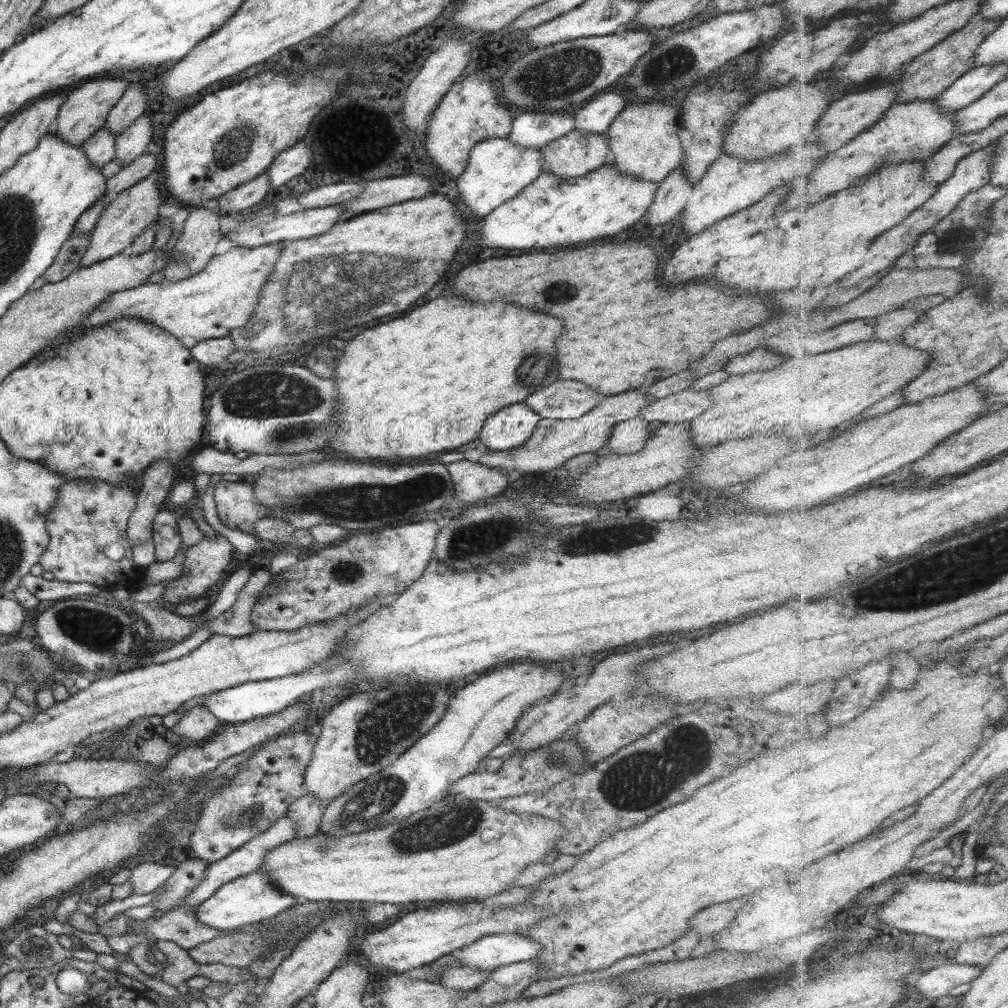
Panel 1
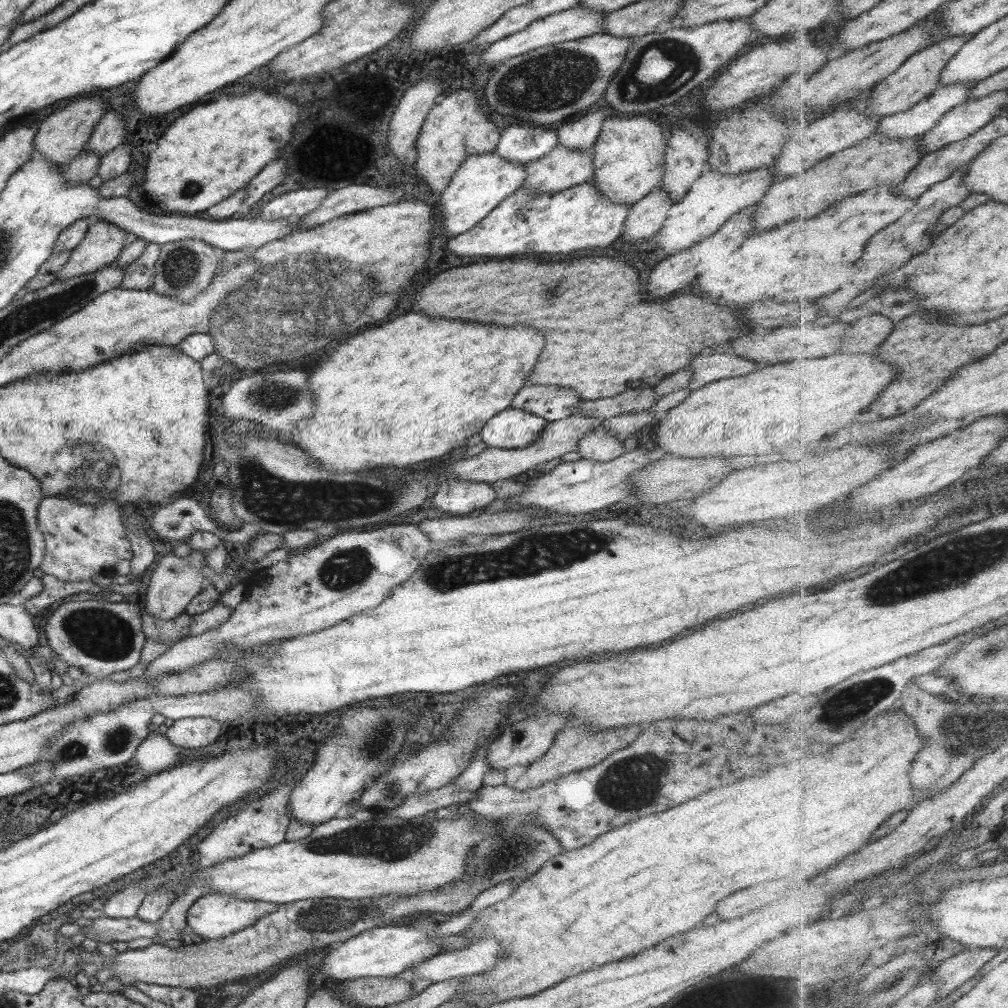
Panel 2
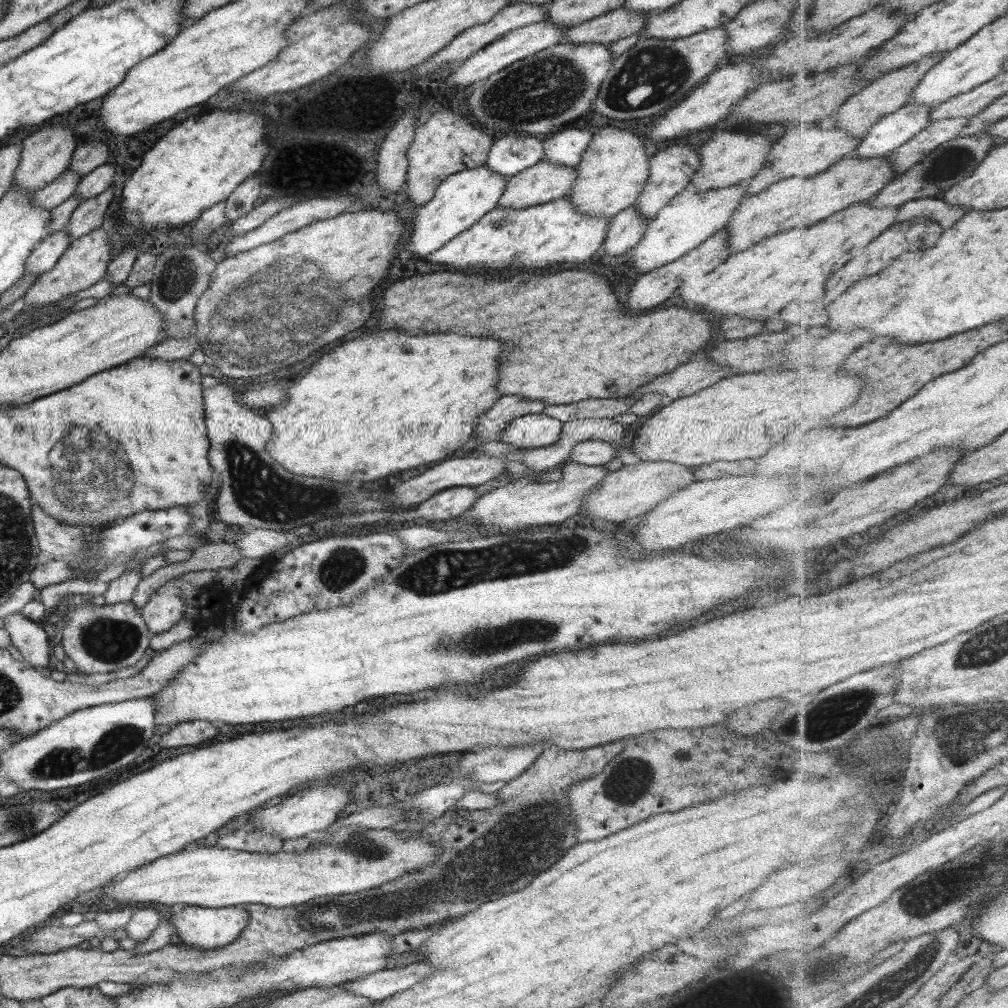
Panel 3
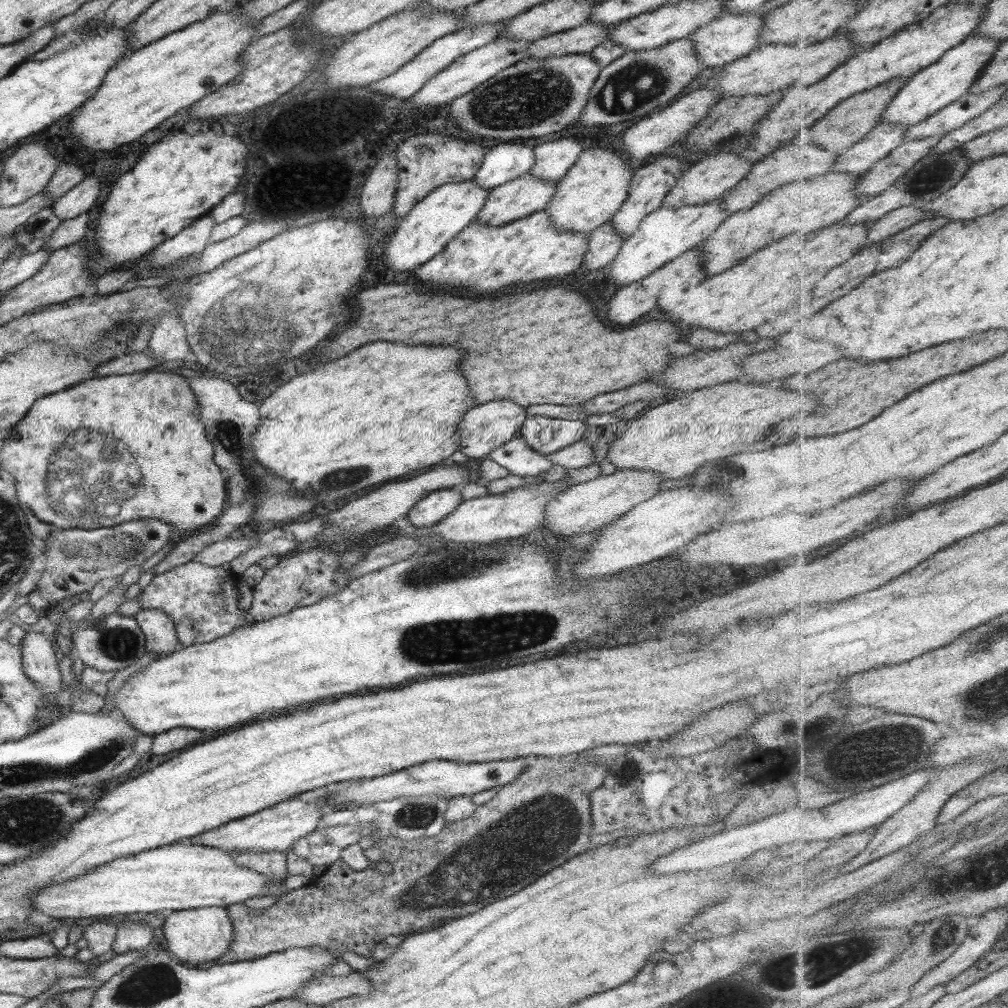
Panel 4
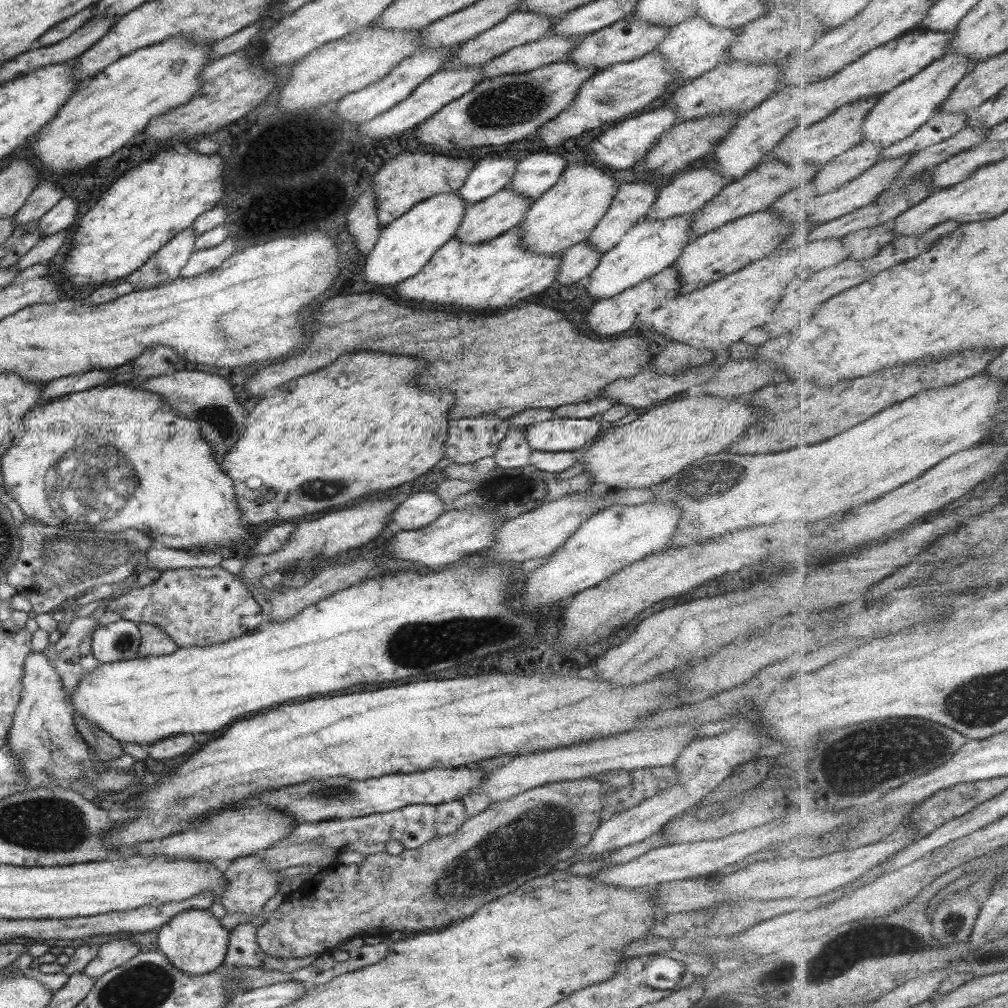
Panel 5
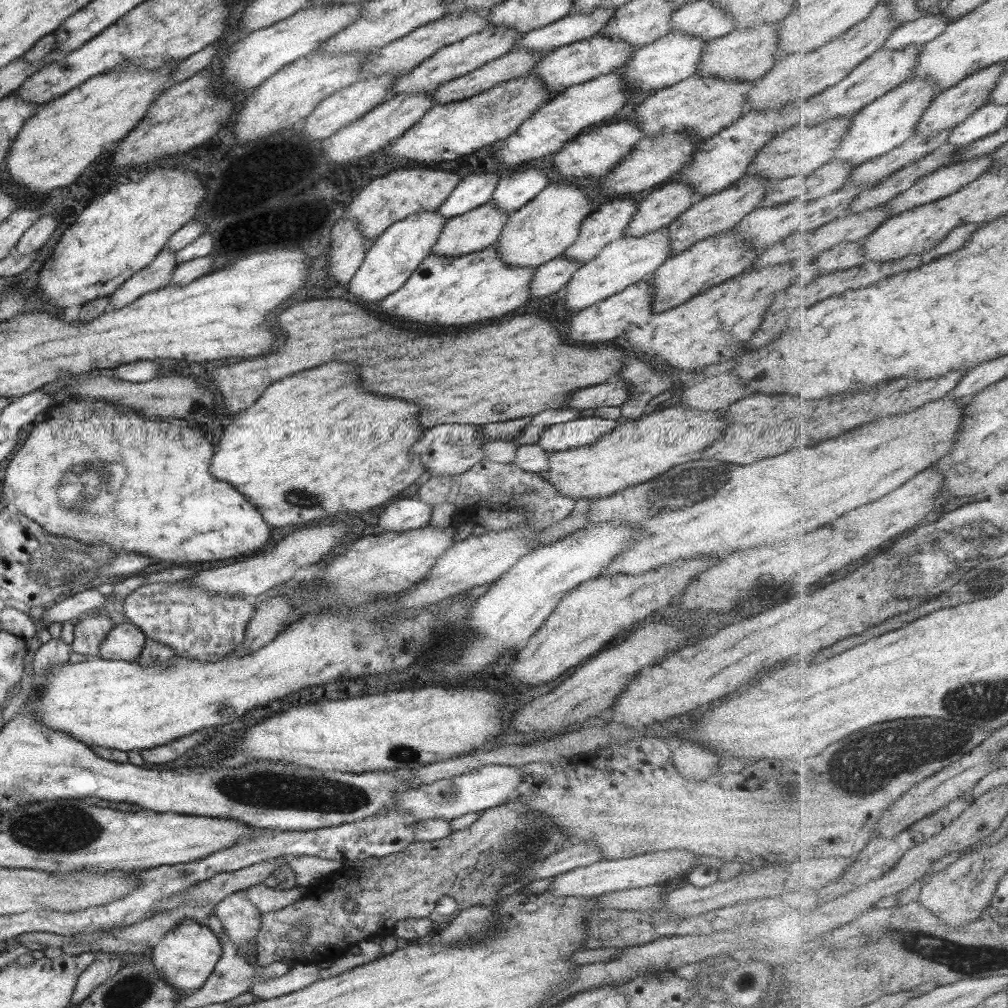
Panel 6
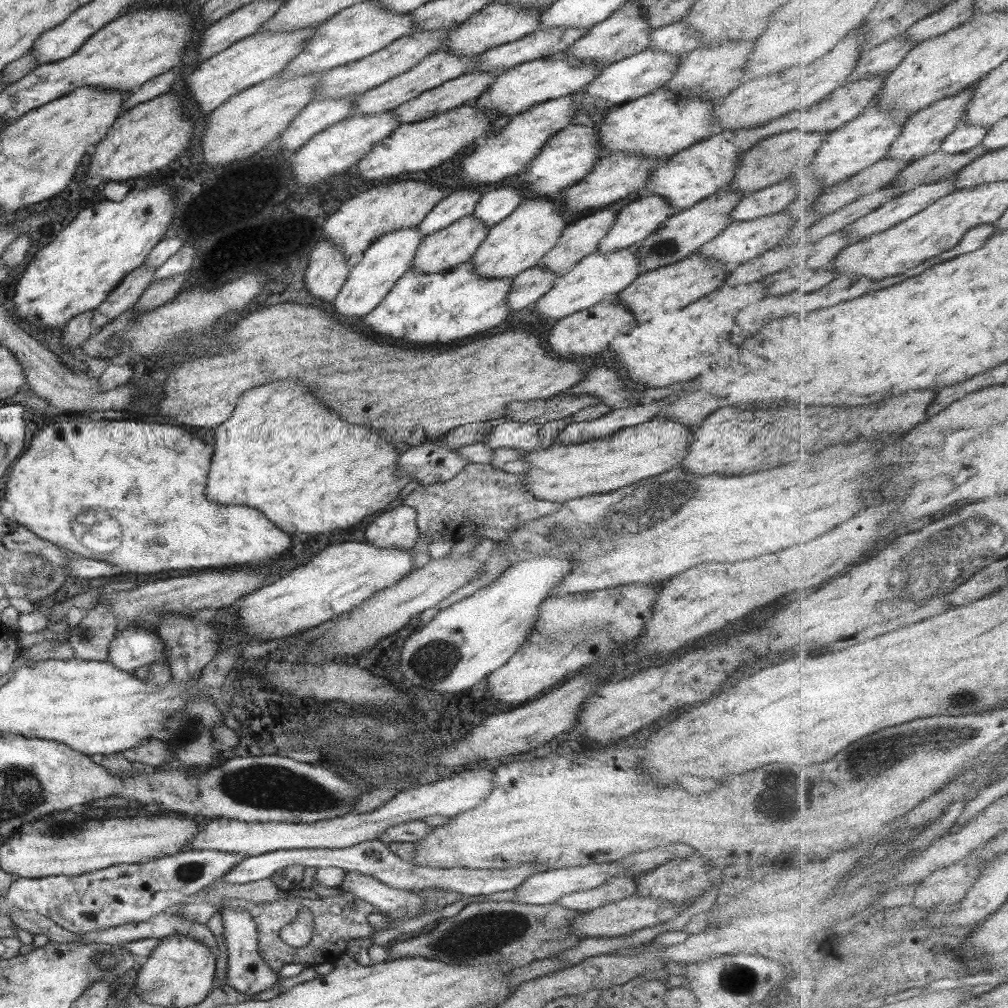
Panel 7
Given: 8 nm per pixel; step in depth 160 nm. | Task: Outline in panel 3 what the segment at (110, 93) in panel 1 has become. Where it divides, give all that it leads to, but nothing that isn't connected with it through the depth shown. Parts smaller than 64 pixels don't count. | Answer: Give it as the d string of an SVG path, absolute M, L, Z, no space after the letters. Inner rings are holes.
M54 124L46 127L41 126L35 134L25 138L22 142L22 151L15 174L12 179L13 190L23 190L23 192L34 193L46 184L49 184L59 174L68 168L74 148L74 132L65 126Z

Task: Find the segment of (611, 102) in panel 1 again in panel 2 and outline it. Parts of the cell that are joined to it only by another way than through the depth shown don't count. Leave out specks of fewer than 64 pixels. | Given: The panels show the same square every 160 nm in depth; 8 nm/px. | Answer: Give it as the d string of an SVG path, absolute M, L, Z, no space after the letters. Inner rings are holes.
M599 109L579 117L576 121L561 125L555 131L558 145L575 150L591 149L605 118L605 114Z

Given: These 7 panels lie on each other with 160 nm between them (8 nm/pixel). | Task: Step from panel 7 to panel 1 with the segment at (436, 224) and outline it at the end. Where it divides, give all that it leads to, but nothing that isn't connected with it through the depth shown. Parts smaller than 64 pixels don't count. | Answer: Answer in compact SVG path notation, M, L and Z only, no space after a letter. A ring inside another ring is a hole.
M524 111L513 119L507 138L525 148L542 149L548 142L574 129L574 113Z

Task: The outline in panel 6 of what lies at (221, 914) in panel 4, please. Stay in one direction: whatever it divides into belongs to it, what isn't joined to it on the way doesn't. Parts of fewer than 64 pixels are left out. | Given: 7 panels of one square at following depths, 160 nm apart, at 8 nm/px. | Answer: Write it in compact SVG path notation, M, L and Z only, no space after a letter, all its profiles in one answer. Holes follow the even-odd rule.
M183 919L153 944L149 962L162 974L165 982L176 990L177 995L187 996L208 979L221 952L218 938L207 925Z

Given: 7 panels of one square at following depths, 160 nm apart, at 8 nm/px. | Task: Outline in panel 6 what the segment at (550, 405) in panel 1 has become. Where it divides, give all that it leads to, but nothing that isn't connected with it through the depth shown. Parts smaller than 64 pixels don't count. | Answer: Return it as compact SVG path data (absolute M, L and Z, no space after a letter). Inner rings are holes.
M437 424L423 432L422 437L411 445L410 454L417 455L421 464L431 476L455 476L469 470L484 458L482 446L485 443L484 436L481 439L481 425L475 424Z

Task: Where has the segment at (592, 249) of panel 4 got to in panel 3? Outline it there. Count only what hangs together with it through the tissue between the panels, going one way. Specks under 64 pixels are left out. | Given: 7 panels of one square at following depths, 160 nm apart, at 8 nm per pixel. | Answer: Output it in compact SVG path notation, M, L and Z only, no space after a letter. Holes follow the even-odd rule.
M633 206L617 212L609 220L609 228L601 250L611 256L619 256L623 252L631 252L643 238L650 225L650 220L643 220Z

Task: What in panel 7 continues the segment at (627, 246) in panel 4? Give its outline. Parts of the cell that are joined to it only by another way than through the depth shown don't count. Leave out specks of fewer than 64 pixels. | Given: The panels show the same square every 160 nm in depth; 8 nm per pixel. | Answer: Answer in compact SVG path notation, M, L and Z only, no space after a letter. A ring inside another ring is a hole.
M633 247L617 252L594 252L585 256L566 273L557 276L551 290L548 290L537 302L533 310L541 312L547 318L559 320L567 315L587 309L603 300L615 297L628 284L640 275L640 264Z

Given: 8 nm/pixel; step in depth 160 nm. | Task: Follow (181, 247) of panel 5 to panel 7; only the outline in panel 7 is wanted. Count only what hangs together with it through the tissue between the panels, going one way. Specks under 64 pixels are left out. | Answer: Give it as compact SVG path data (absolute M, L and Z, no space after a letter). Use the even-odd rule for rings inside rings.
M140 267L125 276L107 295L107 298L92 310L93 330L99 330L105 323L114 320L125 310L130 310L139 300L141 293L149 286L153 272L154 270L149 270L149 268Z

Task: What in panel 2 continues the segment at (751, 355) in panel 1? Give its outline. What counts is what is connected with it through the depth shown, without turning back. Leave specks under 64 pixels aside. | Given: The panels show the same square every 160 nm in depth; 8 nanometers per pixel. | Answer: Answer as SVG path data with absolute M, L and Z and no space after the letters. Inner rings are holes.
M731 352L713 353L708 356L697 354L690 359L689 368L692 381L686 388L692 391L714 380L745 376L755 370L755 363Z

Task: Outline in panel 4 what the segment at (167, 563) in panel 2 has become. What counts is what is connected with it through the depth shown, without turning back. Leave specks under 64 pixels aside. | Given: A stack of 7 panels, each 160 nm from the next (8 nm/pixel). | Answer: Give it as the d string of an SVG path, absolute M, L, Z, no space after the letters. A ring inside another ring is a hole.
M141 608L132 616L144 634L146 652L163 656L177 648L177 635L173 621L167 613L157 609Z

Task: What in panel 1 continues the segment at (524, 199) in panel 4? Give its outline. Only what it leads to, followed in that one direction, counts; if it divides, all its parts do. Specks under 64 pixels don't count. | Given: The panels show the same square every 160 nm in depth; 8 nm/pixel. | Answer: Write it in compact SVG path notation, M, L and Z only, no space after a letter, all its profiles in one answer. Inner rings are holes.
M573 129L571 132L548 142L541 149L542 170L549 171L553 176L567 177L583 176L610 161L610 150L605 134L597 134Z

